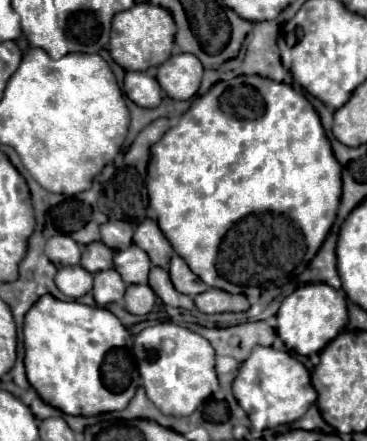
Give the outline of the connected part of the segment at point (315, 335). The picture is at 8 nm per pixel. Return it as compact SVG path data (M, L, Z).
M305 284L281 302L277 312L277 334L285 348L309 356L323 350L347 324L347 302L345 296L327 284Z

